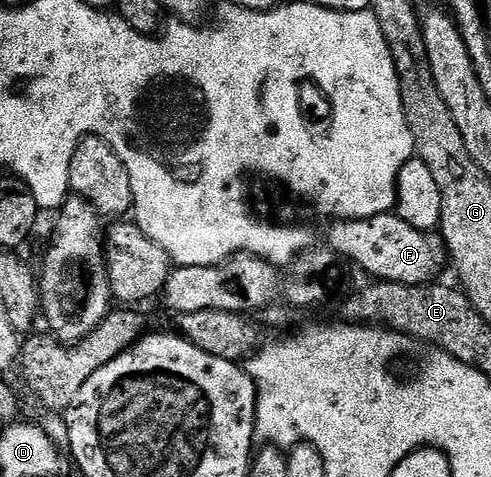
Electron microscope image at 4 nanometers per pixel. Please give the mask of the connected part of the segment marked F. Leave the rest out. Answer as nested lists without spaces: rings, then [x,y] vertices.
[[[397,213],[377,215],[371,219],[340,219],[331,224],[326,231],[325,246],[335,256],[351,259],[360,270],[367,271],[370,277],[383,283],[429,285],[439,278],[442,266],[447,266],[446,245],[441,234],[416,229]]]

